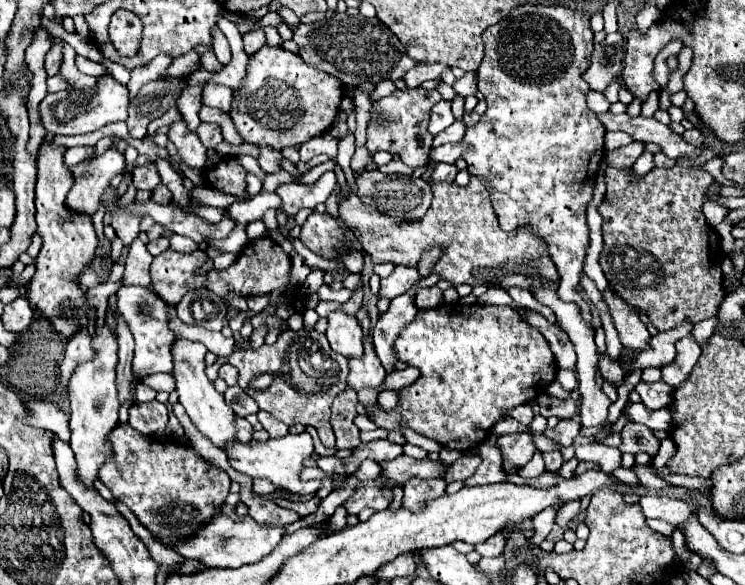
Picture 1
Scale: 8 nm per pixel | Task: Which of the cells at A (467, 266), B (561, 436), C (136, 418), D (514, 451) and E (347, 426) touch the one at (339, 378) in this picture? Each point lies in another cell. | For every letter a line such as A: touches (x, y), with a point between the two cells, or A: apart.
A: apart
B: apart
C: apart
D: apart
E: touches (330, 415)

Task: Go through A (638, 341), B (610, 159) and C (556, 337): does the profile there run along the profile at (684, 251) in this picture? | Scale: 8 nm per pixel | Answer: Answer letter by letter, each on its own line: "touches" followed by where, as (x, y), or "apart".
A: touches (622, 296)
B: touches (618, 168)
C: apart

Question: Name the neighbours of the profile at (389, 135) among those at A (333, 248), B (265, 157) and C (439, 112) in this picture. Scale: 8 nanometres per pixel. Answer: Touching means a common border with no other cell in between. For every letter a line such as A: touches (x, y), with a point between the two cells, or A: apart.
A: apart
B: apart
C: touches (429, 119)

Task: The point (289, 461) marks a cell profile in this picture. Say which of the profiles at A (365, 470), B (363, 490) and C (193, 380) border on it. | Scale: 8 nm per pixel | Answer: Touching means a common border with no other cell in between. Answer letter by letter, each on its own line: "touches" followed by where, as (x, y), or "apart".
A: apart
B: apart
C: touches (227, 441)

